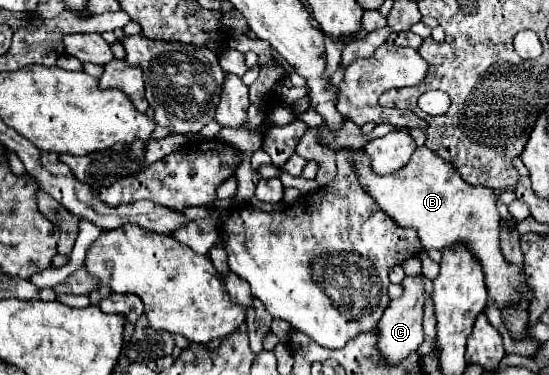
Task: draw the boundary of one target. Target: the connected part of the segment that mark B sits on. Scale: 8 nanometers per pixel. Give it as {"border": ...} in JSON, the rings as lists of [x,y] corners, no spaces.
{"border":[[[426,146],[416,148],[410,162],[390,176],[374,174],[362,150],[356,150],[354,166],[362,186],[372,194],[378,206],[400,226],[418,230],[418,238],[426,250],[442,250],[454,242],[466,244],[482,264],[490,302],[496,302],[498,308],[504,308],[520,298],[530,300],[530,288],[524,280],[524,270],[520,266],[508,264],[500,252],[500,216],[496,210],[494,190],[462,182],[458,170],[454,170],[450,162],[438,158],[438,154]]]}

